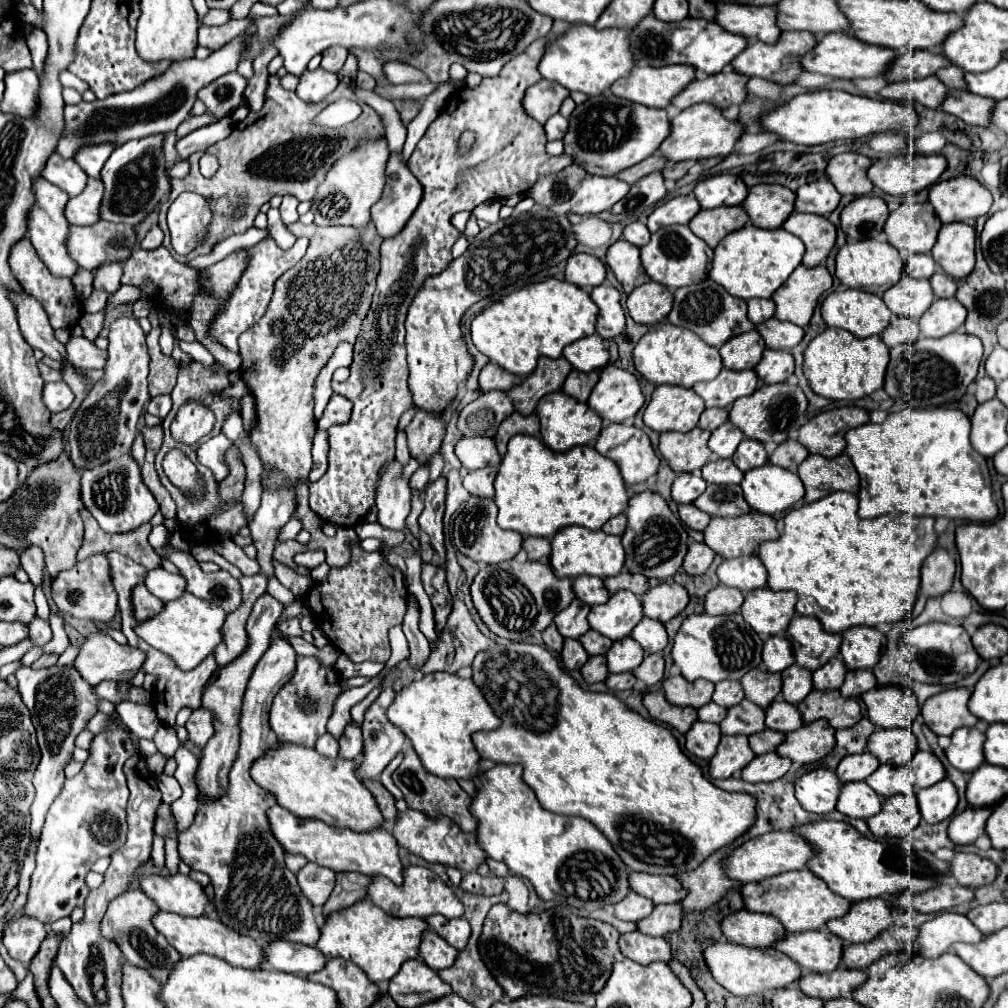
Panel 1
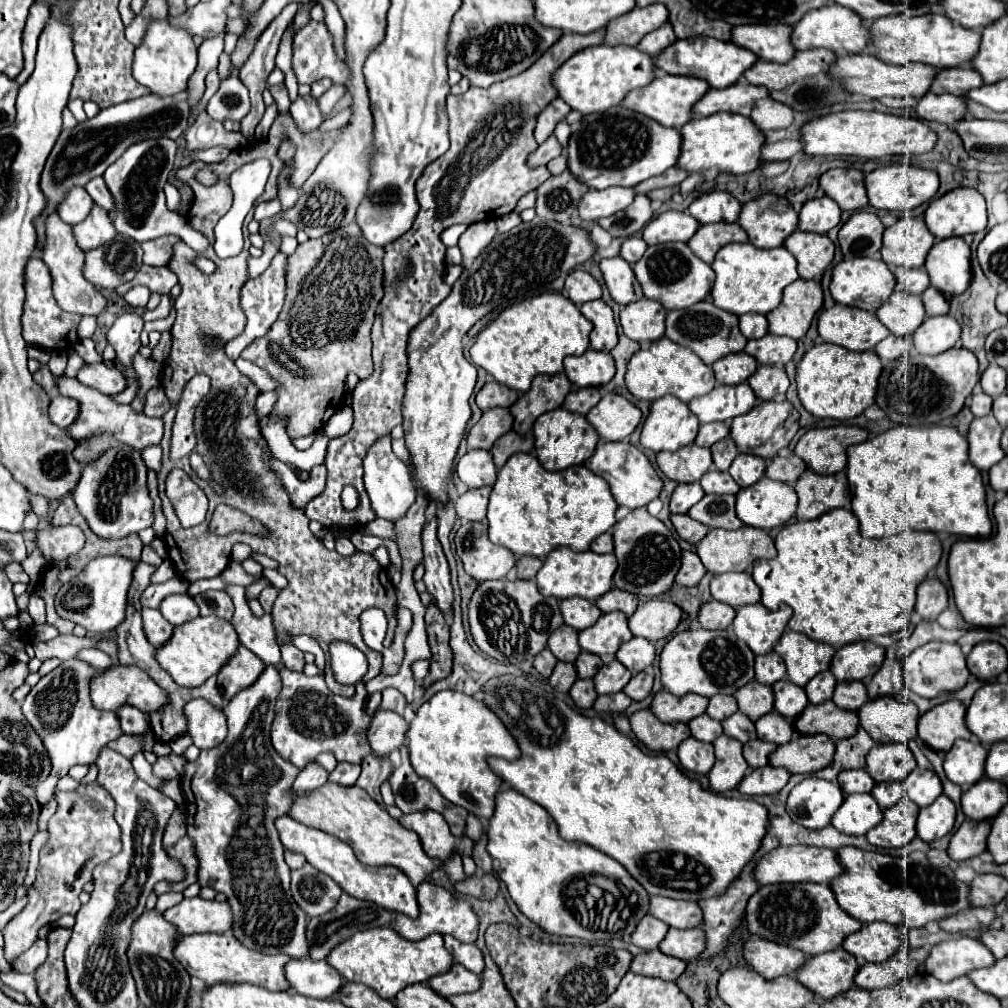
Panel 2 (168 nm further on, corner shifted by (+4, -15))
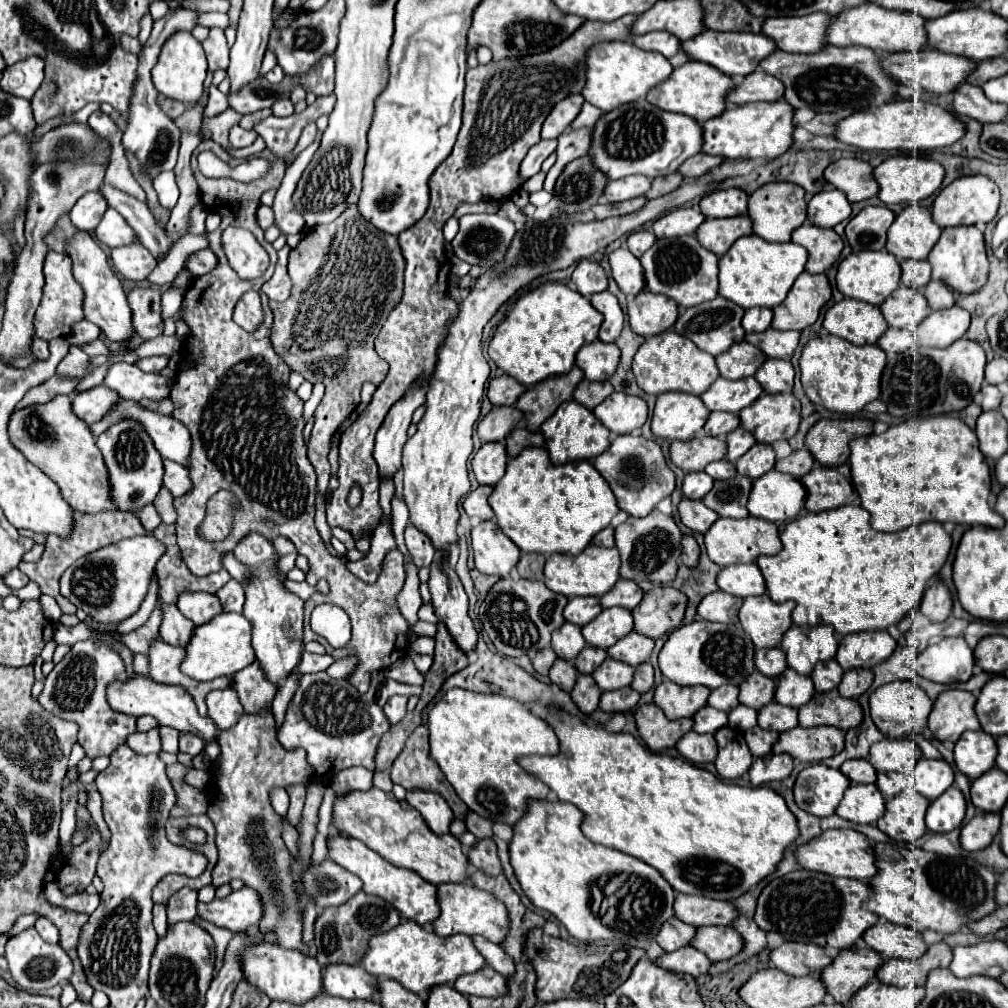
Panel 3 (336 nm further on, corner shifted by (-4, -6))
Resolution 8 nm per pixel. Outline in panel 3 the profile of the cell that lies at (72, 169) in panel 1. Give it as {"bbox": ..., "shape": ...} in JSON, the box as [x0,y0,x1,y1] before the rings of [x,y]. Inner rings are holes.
{"bbox":[69,192,107,232],"shape":[[[87,192],[83,194],[77,204],[73,206],[73,210],[69,212],[71,222],[79,228],[79,230],[87,230],[93,232],[97,222],[101,220],[101,214],[107,210],[107,202],[101,196],[101,192]]]}

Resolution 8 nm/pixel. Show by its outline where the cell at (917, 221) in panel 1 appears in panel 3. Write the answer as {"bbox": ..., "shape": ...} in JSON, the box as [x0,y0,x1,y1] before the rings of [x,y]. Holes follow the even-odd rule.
{"bbox":[887,204,941,260],"shape":[[[911,204],[891,224],[887,232],[887,252],[897,260],[925,260],[939,236],[941,228],[931,220],[931,212]]]}

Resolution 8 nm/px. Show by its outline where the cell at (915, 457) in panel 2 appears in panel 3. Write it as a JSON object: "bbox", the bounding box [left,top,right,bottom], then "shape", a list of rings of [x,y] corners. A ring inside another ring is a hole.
{"bbox":[849,414,1005,532],"shape":[[[951,414],[929,416],[929,418],[911,418],[911,420],[905,420],[905,422],[897,424],[897,426],[889,427],[889,430],[883,432],[883,434],[871,434],[871,436],[853,438],[849,464],[851,464],[851,480],[853,480],[853,486],[855,486],[857,494],[859,494],[861,506],[871,514],[871,526],[873,526],[873,530],[879,530],[879,532],[899,532],[899,530],[903,530],[907,526],[929,522],[929,520],[935,520],[935,522],[955,522],[955,524],[965,524],[965,526],[981,524],[981,526],[991,526],[991,528],[1001,528],[1005,524],[1003,518],[989,506],[991,472],[989,472],[989,466],[985,462],[985,456],[979,450],[977,434],[963,420],[959,420],[959,418]]]}

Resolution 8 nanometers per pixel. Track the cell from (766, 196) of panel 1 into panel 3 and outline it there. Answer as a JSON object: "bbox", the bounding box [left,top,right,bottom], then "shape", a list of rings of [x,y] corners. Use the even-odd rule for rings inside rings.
{"bbox":[749,182,805,242],"shape":[[[771,182],[761,188],[757,188],[749,196],[749,218],[753,220],[753,232],[761,236],[767,242],[789,242],[791,232],[799,228],[805,222],[805,190],[793,182]],[[793,192],[793,202],[789,200],[789,194]]]}

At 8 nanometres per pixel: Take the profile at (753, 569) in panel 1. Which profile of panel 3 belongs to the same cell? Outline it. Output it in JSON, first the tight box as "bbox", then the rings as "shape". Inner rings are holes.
{"bbox":[717,564,767,598],"shape":[[[733,564],[721,568],[717,574],[717,584],[723,592],[747,598],[747,596],[761,596],[767,592],[763,574],[757,564]]]}

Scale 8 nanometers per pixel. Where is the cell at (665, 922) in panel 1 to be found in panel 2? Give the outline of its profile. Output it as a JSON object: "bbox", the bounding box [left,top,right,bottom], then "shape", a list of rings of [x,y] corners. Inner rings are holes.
{"bbox":[659,927,707,961],"shape":[[[701,927],[697,929],[669,929],[667,937],[659,945],[659,951],[683,961],[695,961],[705,951],[707,939]]]}

